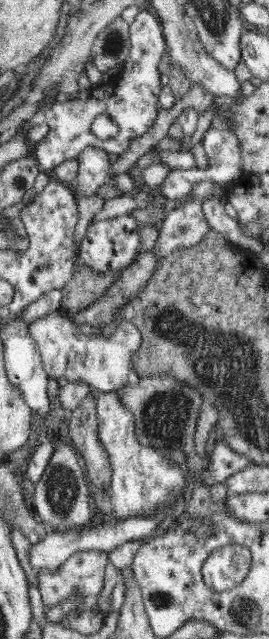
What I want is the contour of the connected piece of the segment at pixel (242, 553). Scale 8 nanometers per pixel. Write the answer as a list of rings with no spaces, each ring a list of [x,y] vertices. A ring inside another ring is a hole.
[[[231,546],[210,553],[202,565],[202,578],[214,592],[223,592],[236,587],[248,573],[251,553],[247,547]]]

